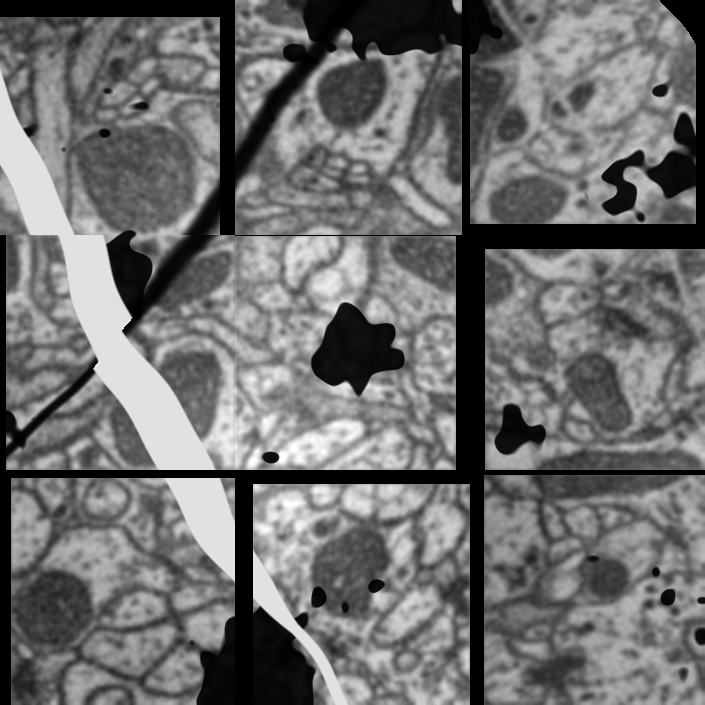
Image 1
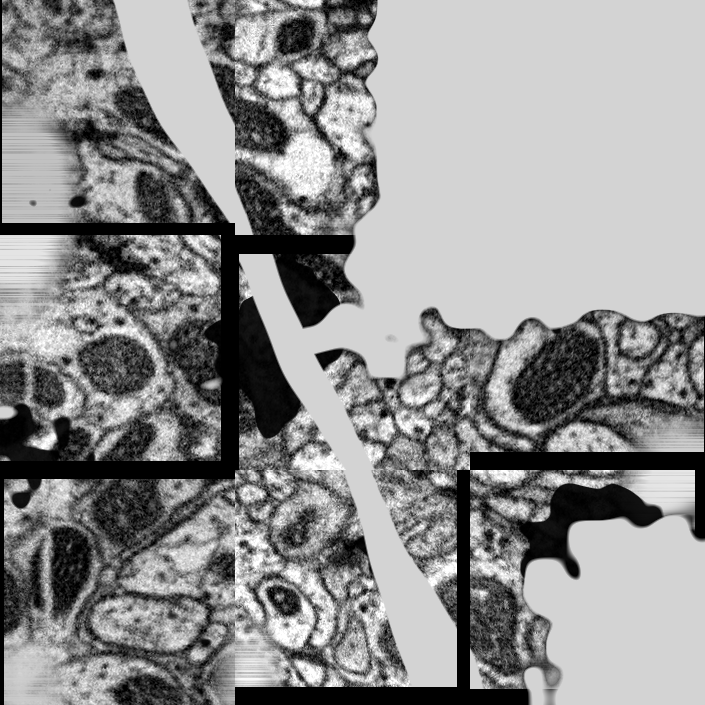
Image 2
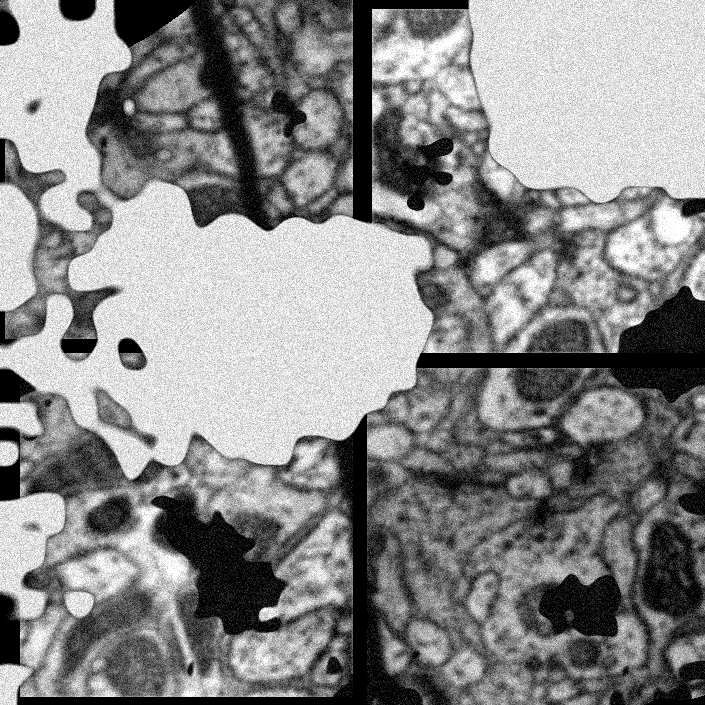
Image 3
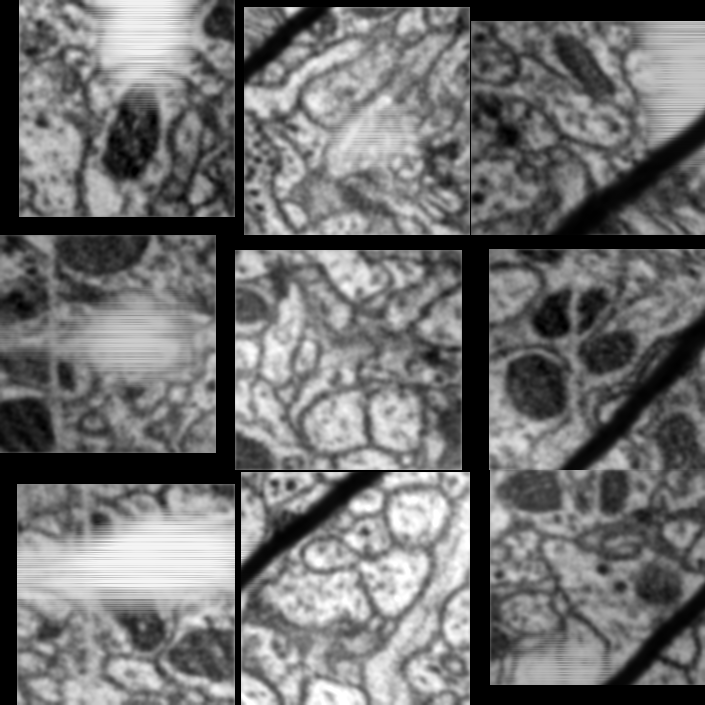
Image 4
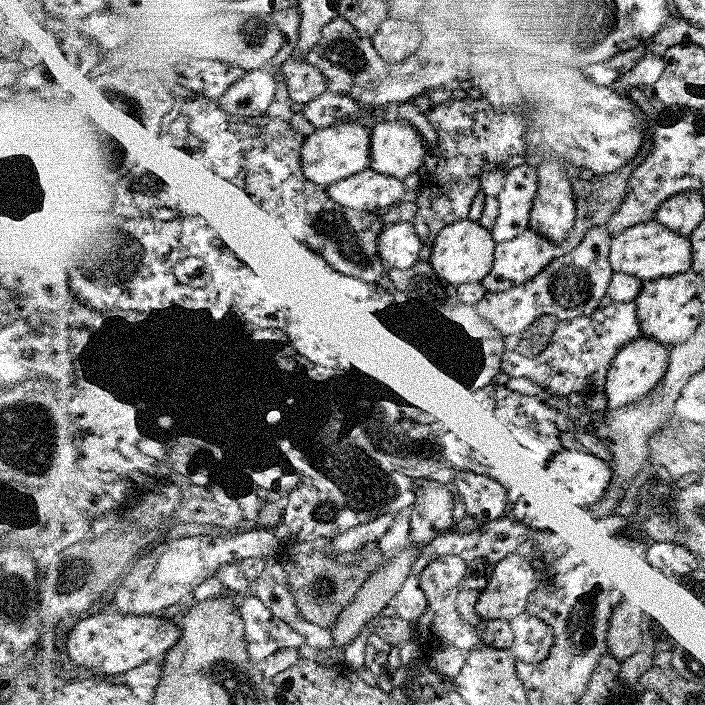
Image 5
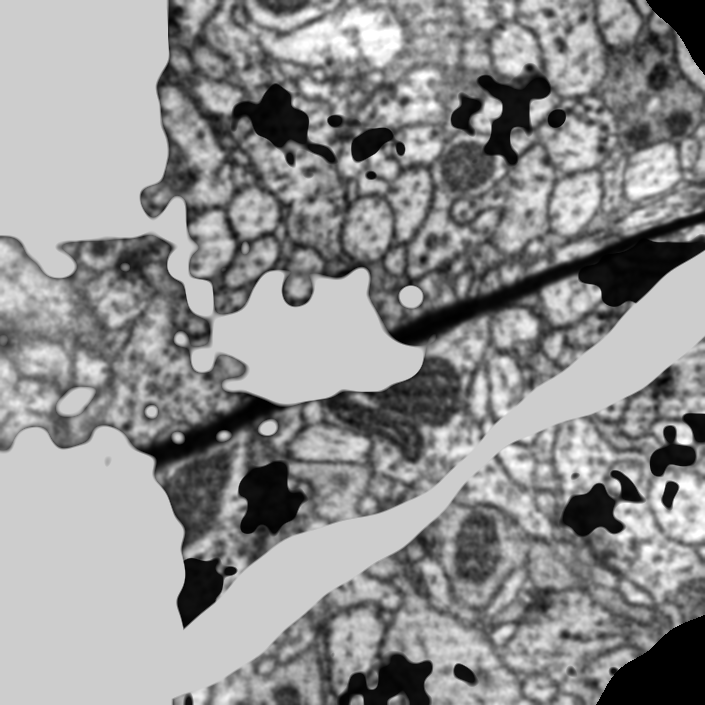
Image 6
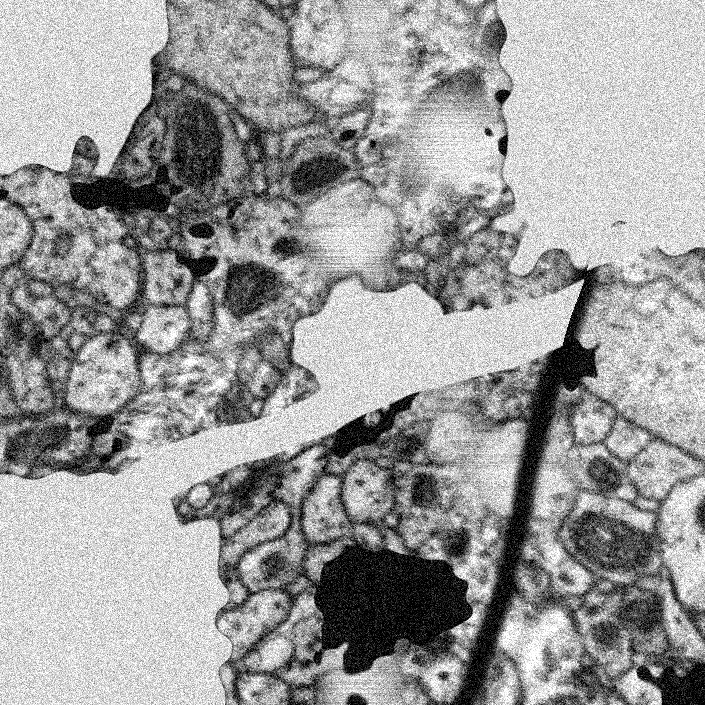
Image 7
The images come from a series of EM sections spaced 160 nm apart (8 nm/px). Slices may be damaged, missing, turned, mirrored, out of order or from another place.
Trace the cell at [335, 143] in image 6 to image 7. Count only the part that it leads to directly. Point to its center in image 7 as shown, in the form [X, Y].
[441, 515]

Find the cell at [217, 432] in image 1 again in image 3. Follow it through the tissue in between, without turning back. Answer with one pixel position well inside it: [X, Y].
[531, 383]

